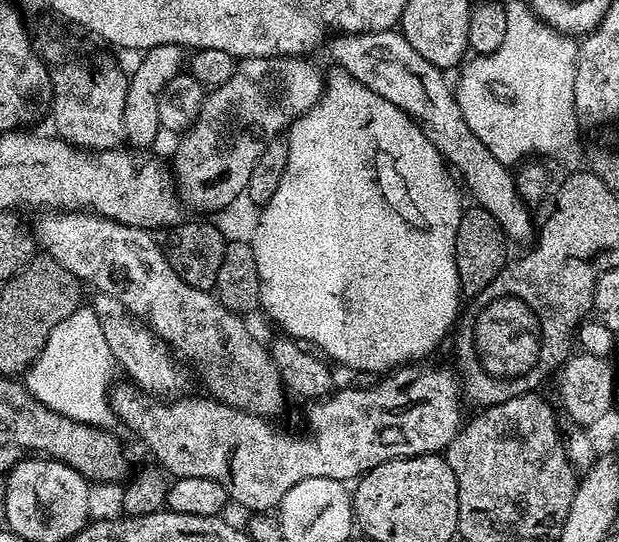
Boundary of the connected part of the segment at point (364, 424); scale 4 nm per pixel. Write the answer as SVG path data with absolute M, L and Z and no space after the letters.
M408 363L401 365L390 370L386 376L379 379L384 379L384 381L379 381L376 385L367 385L364 389L336 388L330 395L312 400L310 404L308 404L311 406L307 409L307 434L305 434L304 437L298 437L295 433L286 433L285 430L278 429L275 423L272 423L266 417L256 417L254 413L249 413L242 409L235 409L231 405L224 405L222 401L216 399L207 398L208 400L198 400L195 397L191 397L192 395L184 395L178 399L160 399L150 395L150 393L142 391L142 389L134 383L126 383L127 385L121 386L119 390L117 390L118 388L114 390L113 408L118 424L120 426L123 424L129 432L136 433L136 435L151 448L152 455L156 457L152 458L154 458L172 478L213 479L213 483L221 483L221 487L225 487L228 498L230 498L234 504L236 501L237 504L244 505L245 508L251 509L247 511L265 513L279 506L285 497L285 493L292 490L301 480L322 477L324 479L335 479L344 483L351 483L362 477L364 473L369 472L373 467L377 467L381 463L389 463L398 457L420 457L421 455L429 455L430 453L442 454L447 446L453 443L453 439L459 434L459 430L462 429L465 424L465 418L463 418L464 402L461 400L461 382L450 368L447 370L442 369L439 365L427 364L431 363Z

